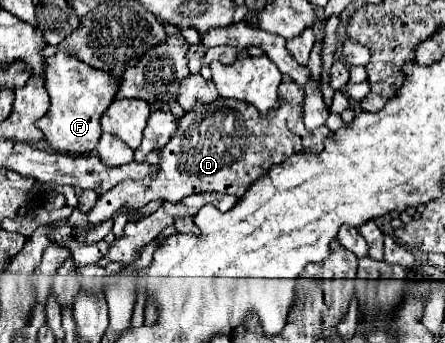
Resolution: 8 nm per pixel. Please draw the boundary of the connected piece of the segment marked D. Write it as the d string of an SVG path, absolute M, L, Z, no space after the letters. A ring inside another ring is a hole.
M288 81L280 85L280 105L270 109L266 115L258 113L250 103L222 97L206 107L186 111L170 141L156 149L160 155L158 173L138 181L126 179L118 187L100 195L98 203L88 213L86 229L112 219L122 207L140 209L152 199L178 201L186 195L204 191L242 197L242 193L272 165L282 163L294 153L314 151L314 143L322 145L322 139L314 139L314 135L304 127L303 104L304 90ZM286 135L290 135L290 139L286 139Z

